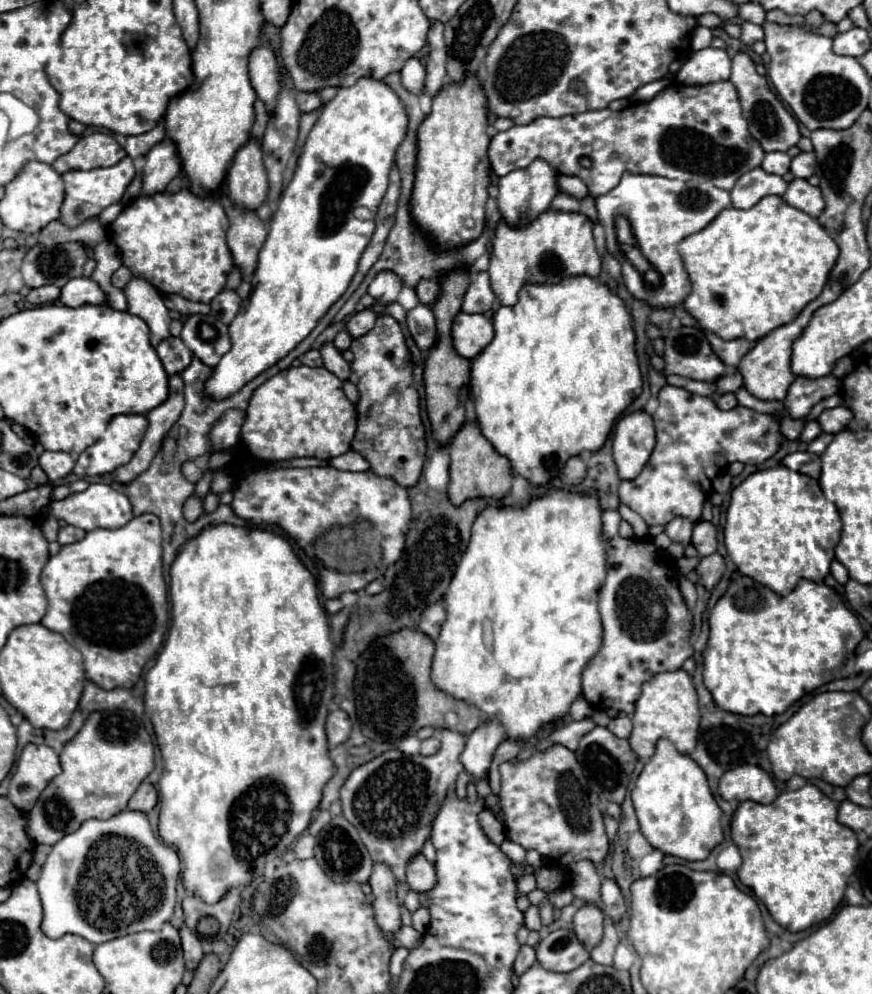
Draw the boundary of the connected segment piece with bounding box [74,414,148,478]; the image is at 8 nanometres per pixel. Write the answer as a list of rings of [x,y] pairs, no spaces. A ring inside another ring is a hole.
[[[118,414],[110,420],[104,436],[92,444],[90,448],[86,448],[76,466],[74,466],[74,474],[78,474],[80,478],[84,476],[98,476],[98,474],[106,474],[106,472],[112,472],[116,470],[118,466],[124,466],[126,462],[130,462],[130,458],[134,456],[134,452],[138,450],[140,446],[140,440],[146,432],[146,426],[148,426],[148,418],[146,416],[138,416],[138,414]]]

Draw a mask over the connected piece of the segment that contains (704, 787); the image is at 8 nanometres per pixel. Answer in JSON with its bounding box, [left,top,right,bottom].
[632,740,722,860]

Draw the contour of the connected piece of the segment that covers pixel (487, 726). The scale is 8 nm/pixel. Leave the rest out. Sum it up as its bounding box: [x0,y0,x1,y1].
[460,720,504,784]

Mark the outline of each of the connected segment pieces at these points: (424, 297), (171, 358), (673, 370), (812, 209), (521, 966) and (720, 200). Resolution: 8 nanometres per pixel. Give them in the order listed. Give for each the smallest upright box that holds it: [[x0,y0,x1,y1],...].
[[416,280,442,306],[156,338,192,376],[664,328,724,382],[782,180,824,218],[514,946,536,976],[596,174,730,308]]

